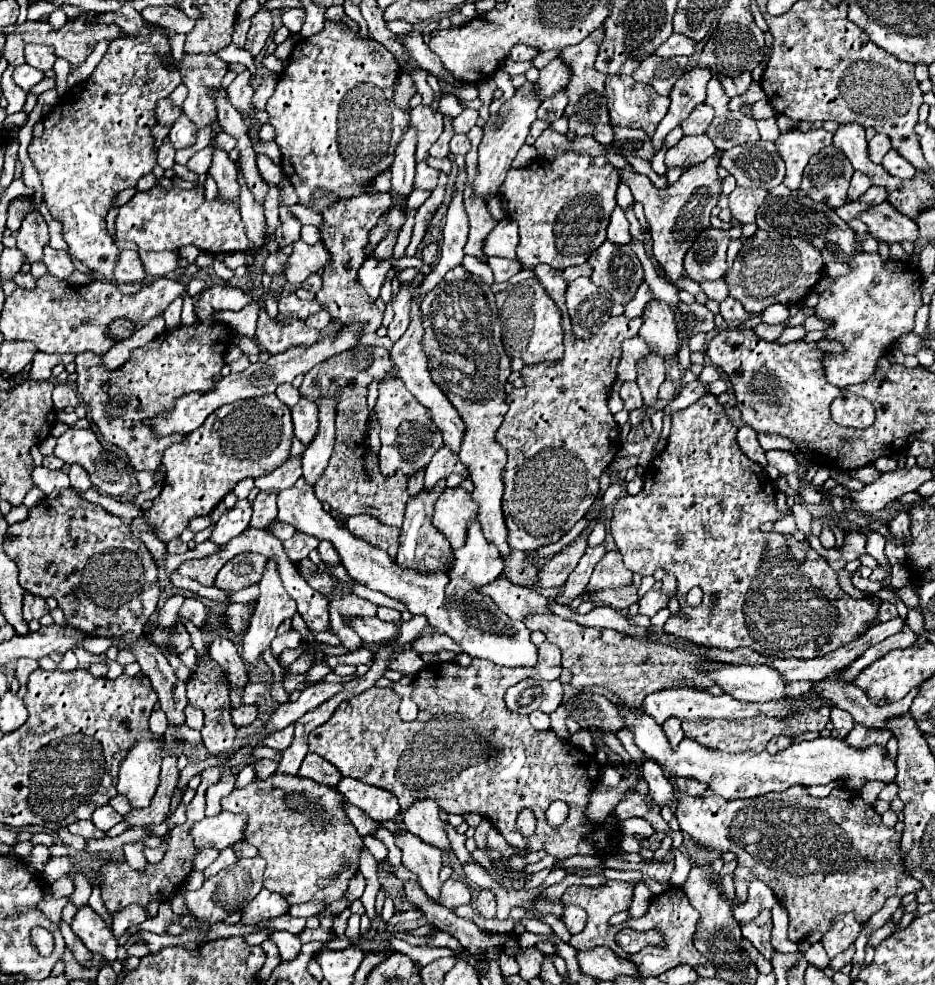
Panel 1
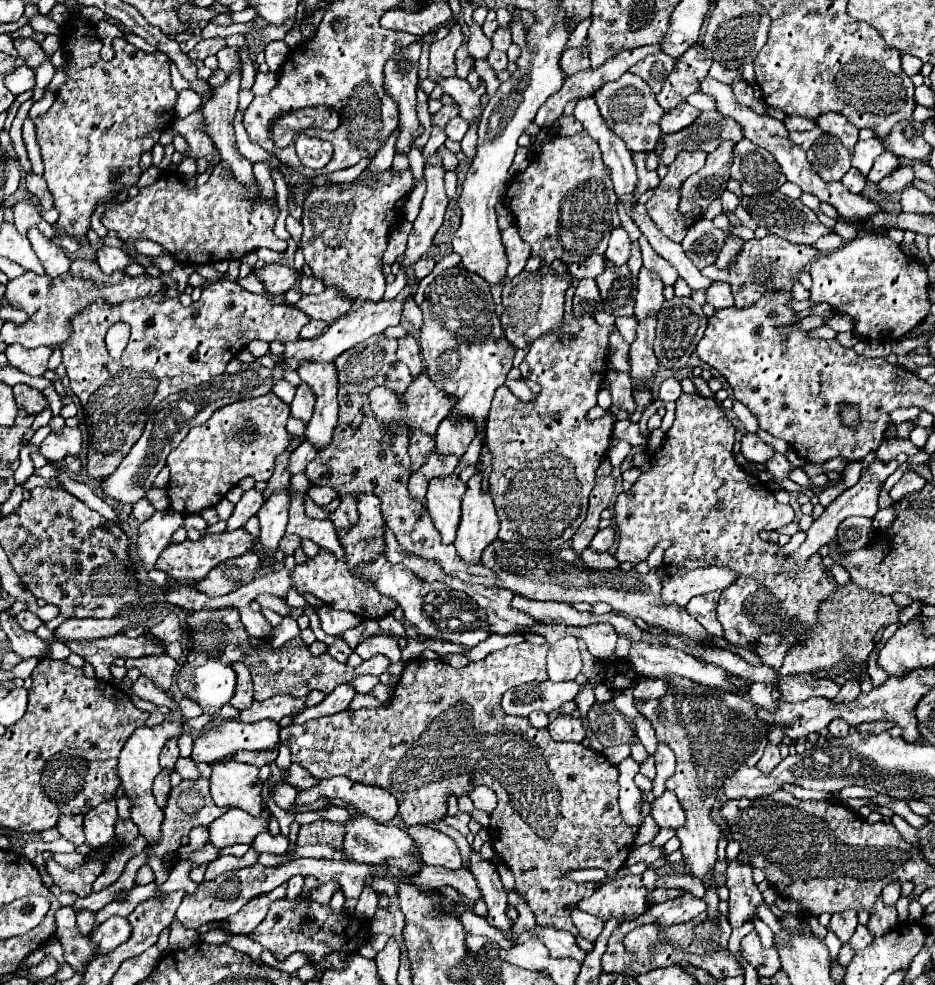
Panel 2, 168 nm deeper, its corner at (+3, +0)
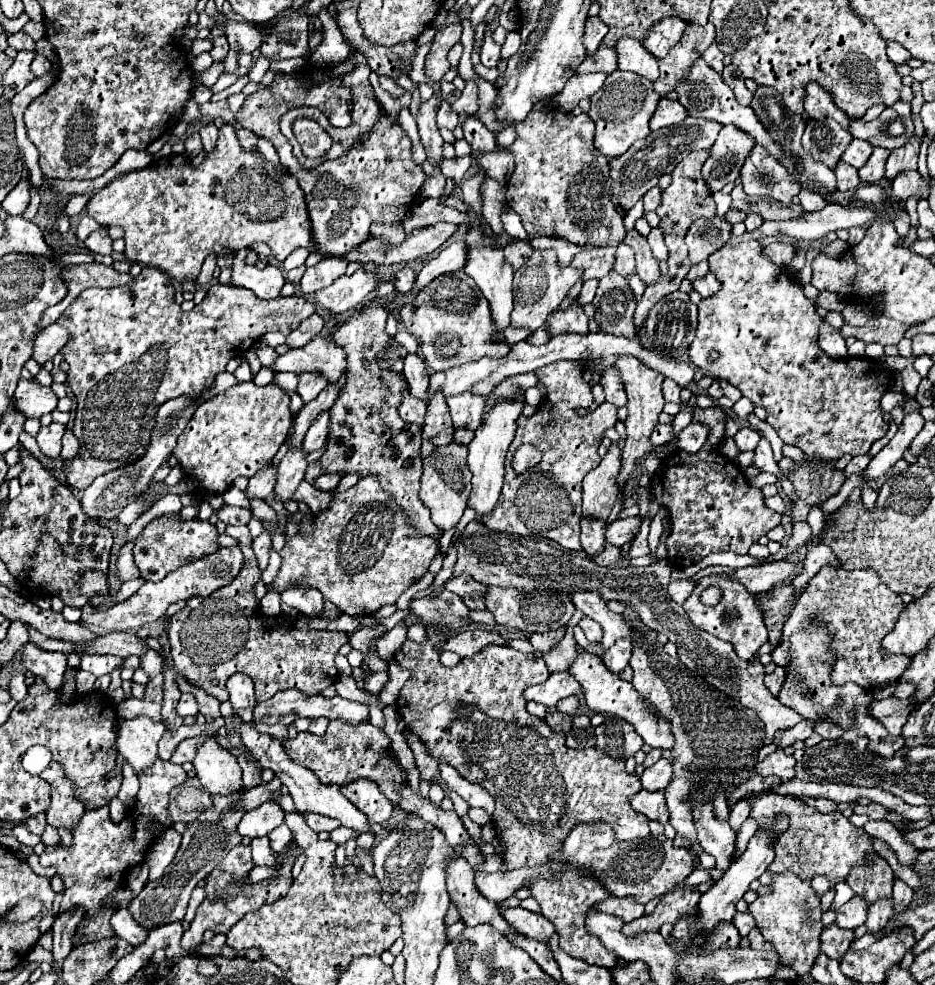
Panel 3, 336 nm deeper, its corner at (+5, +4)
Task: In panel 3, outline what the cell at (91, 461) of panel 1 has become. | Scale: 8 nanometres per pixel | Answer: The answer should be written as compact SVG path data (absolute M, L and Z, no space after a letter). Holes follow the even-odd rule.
M51 422L49 426L43 426L43 428L37 432L37 436L35 436L37 446L39 446L39 450L41 450L47 458L57 458L57 456L59 456L63 432L65 432L65 426L63 426L63 424L57 424L57 422Z

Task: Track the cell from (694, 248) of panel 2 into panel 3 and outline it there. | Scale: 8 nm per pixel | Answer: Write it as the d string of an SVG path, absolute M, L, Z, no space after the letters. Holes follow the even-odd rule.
M725 216L695 220L685 236L691 262L697 264L701 260L707 260L713 252L717 252L723 244L727 244L729 236L731 224L725 220Z

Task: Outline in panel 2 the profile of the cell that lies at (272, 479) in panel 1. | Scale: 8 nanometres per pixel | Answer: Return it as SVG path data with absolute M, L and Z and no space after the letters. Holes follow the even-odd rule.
M303 442L299 448L295 448L289 456L289 464L287 464L287 472L293 476L293 474L299 474L305 470L305 466L315 458L315 450L311 450L311 444L309 442Z

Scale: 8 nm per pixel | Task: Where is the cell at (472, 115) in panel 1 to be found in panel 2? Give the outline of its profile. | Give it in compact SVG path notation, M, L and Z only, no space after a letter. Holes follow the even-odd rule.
M455 116L455 118L447 124L445 134L447 134L447 138L461 142L461 140L463 140L463 136L465 136L465 132L467 132L467 128L469 128L469 124L467 124L461 116Z

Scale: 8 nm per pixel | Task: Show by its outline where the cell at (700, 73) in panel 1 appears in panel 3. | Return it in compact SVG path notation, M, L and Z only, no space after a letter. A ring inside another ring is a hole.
M711 22L705 26L697 24L687 24L681 40L669 50L669 54L659 60L659 78L655 80L655 90L663 96L665 92L675 90L681 72L689 70L689 64L693 64L705 50L707 46L715 40L715 28Z

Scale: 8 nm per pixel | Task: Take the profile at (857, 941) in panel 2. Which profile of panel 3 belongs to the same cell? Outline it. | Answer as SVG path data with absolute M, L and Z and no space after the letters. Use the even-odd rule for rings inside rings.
M879 898L877 902L871 904L865 926L869 928L869 932L877 932L877 930L881 930L881 926L885 926L883 922L887 922L893 914L895 914L893 898Z

